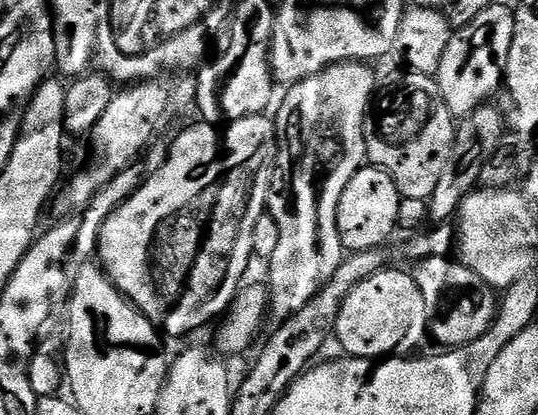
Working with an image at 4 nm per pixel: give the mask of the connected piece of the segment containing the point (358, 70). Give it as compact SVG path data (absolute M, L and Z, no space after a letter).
M343 61L309 79L298 81L284 92L287 94L277 116L279 156L275 158L275 176L271 178L271 194L267 196L267 209L271 217L277 219L281 231L277 251L273 251L269 262L270 288L273 290L269 305L274 316L276 313L280 319L300 313L333 279L337 267L341 267L343 262L345 250L337 227L337 207L341 203L341 191L349 187L349 179L353 179L367 161L366 124L376 96L375 73L371 69L374 68L362 61Z

